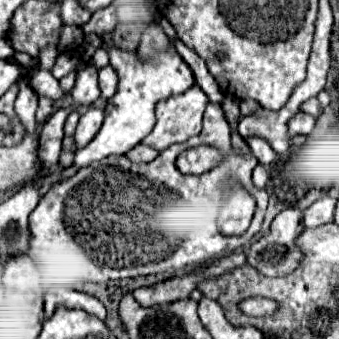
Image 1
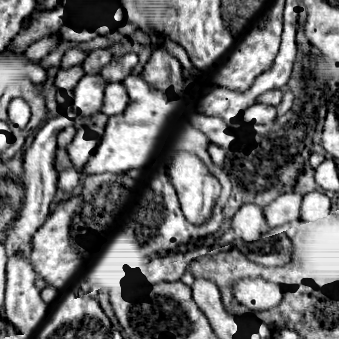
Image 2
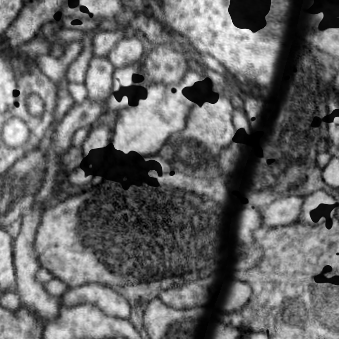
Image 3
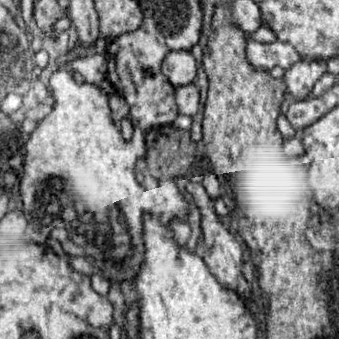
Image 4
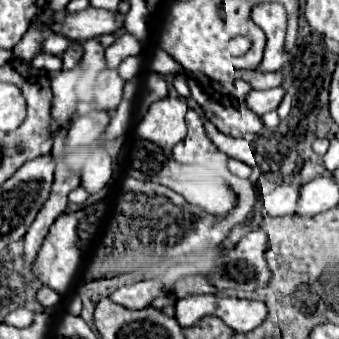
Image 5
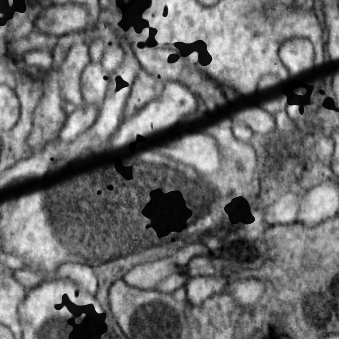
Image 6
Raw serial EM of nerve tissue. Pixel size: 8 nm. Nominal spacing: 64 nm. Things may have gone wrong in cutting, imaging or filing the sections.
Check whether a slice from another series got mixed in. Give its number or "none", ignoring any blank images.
4

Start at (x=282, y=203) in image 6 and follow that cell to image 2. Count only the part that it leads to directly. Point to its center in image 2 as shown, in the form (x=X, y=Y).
(x=287, y=210)

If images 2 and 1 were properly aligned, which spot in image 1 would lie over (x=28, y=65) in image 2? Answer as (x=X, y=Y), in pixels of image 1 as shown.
(x=28, y=53)

